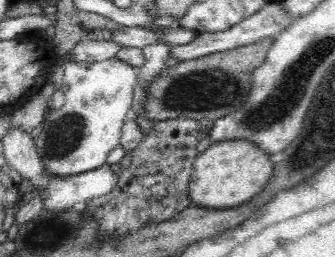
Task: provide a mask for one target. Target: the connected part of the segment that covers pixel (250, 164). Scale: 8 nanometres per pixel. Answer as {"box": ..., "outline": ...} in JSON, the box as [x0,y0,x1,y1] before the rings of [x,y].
{"box":[188,139,274,209],"outline":[[[248,139],[215,141],[194,161],[188,196],[201,207],[225,209],[237,207],[255,197],[269,183],[274,172],[270,155]]]}

